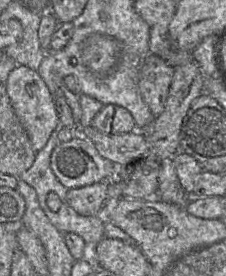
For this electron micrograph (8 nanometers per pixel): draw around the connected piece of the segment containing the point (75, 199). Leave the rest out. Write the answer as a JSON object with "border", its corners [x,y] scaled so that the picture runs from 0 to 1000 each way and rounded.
{"border":[[[482,652],[407,670],[305,685],[292,707],[301,739],[363,783],[416,783],[447,772],[473,721]]]}

